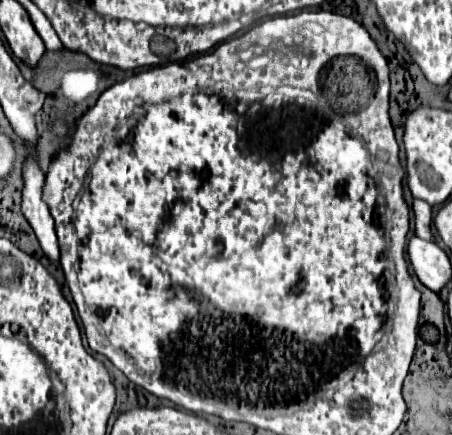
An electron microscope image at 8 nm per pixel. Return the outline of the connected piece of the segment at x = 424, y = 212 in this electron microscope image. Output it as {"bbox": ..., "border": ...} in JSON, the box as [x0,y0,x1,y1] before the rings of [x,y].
{"bbox":[414,200,436,242],"border":[[[414,200],[414,216],[416,216],[416,236],[428,242],[436,242],[432,236],[432,206],[424,200]]]}

